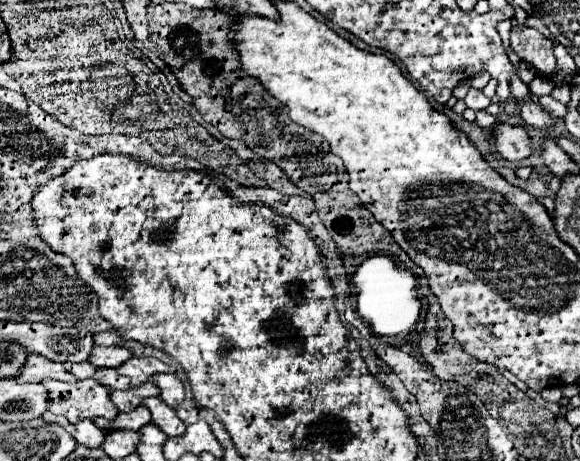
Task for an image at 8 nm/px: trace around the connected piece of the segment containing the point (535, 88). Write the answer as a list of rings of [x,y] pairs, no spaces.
[[[534,77],[534,81],[528,85],[528,89],[532,91],[532,95],[548,95],[554,89],[554,83],[540,79],[540,77]]]

